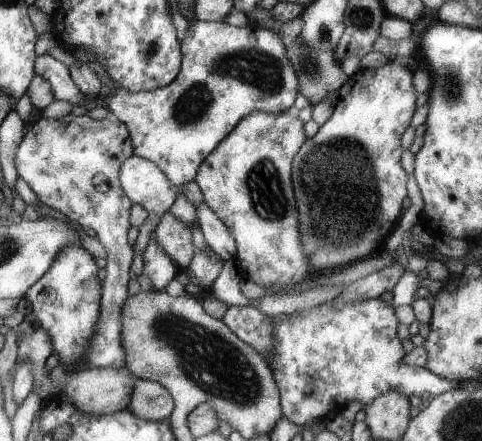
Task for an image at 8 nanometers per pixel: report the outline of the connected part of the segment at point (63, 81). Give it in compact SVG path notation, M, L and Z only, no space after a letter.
M48 54L36 56L34 71L47 79L52 86L54 97L60 101L70 102L72 105L89 106L86 94L83 94L73 82L69 69L61 61Z

